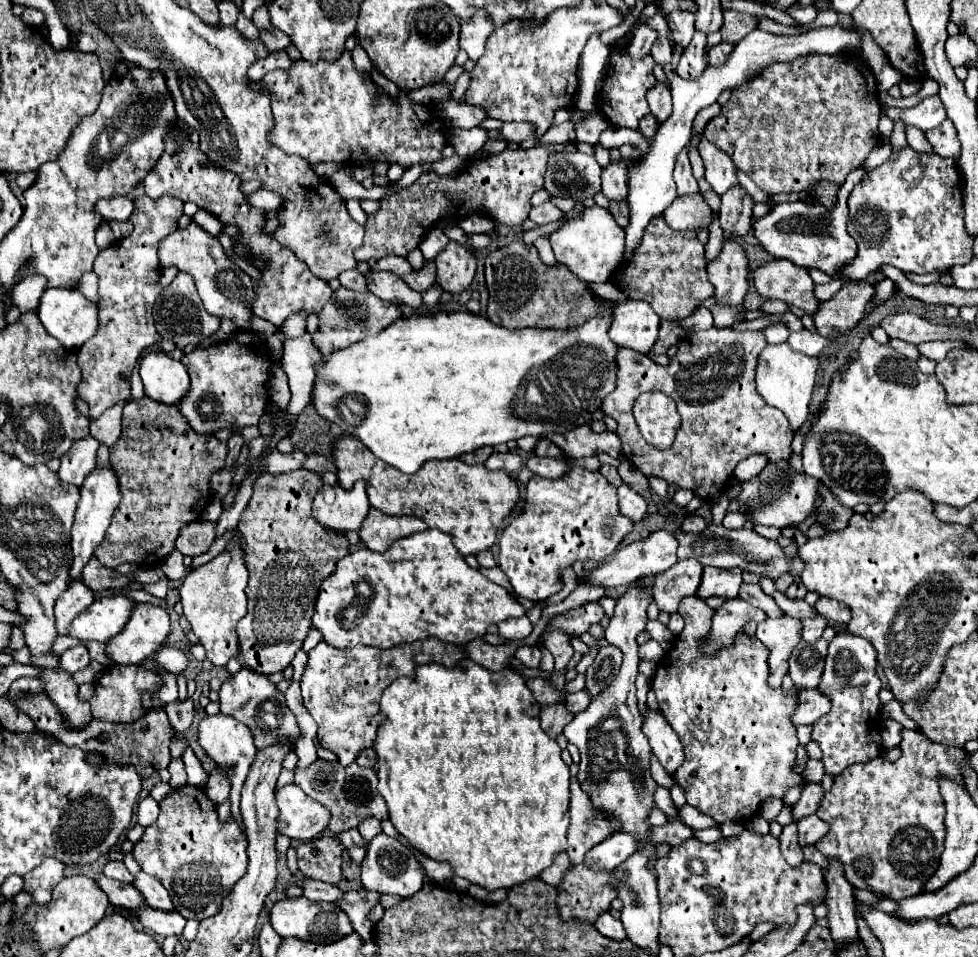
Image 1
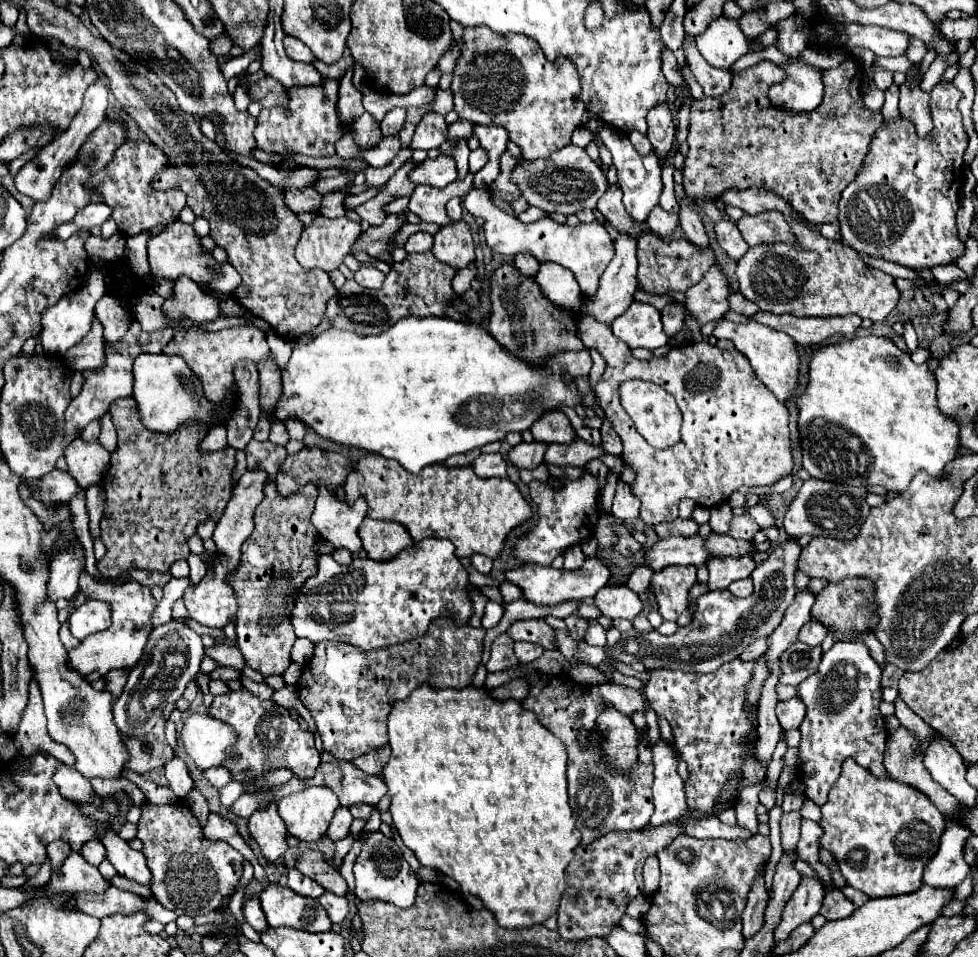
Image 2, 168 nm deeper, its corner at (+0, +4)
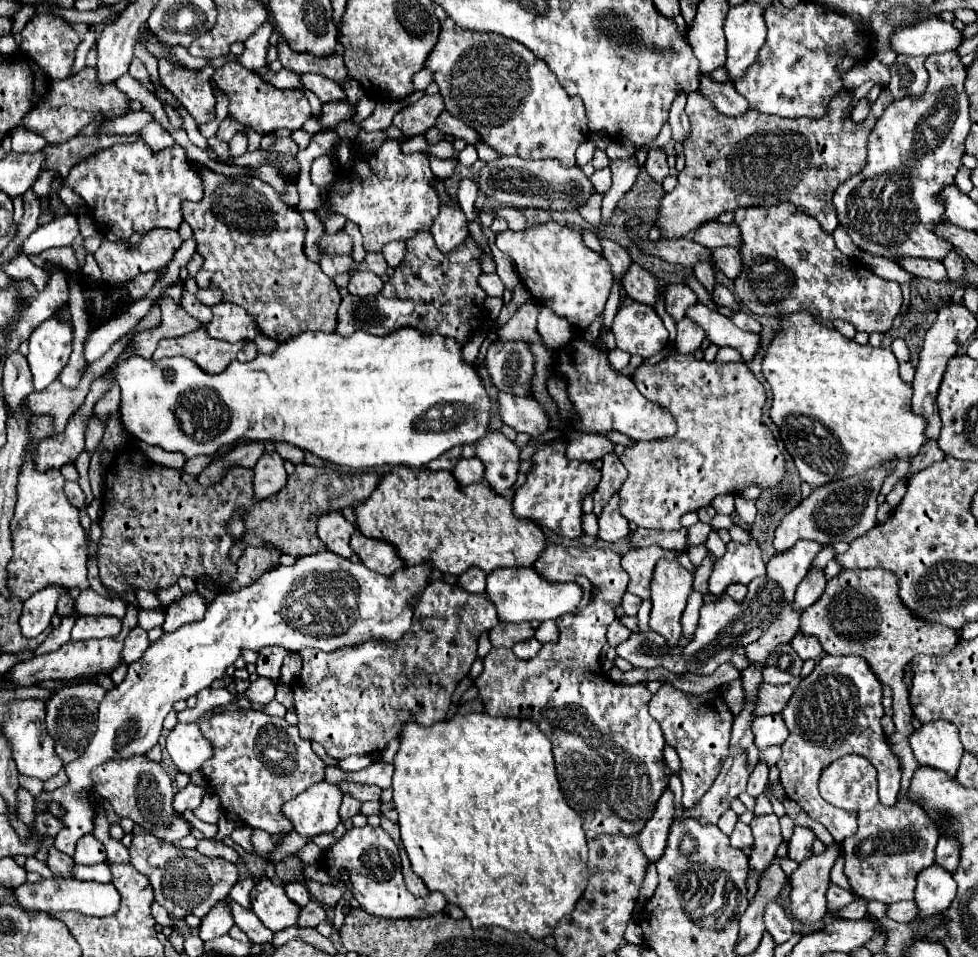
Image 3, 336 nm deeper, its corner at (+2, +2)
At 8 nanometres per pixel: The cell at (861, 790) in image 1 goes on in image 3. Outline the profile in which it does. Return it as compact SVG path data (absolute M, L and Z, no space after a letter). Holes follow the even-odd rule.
M846 755L846 757L834 761L832 765L828 765L820 775L818 789L820 789L820 795L834 807L842 807L846 811L858 813L858 833L854 833L854 837L848 837L842 843L844 859L846 859L844 875L848 877L852 893L862 899L880 901L884 905L912 899L914 887L916 887L916 875L934 863L934 849L938 843L938 829L934 829L934 825L930 825L930 819L926 817L926 813L922 813L922 807L918 803L912 803L906 799L900 799L892 807L882 807L882 803L878 801L876 769L872 767L872 763L868 759L864 759L860 755Z

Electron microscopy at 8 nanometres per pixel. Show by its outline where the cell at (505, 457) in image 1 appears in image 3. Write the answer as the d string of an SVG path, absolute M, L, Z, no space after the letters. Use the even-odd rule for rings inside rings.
M476 457L460 459L452 469L452 475L462 487L470 483L478 483L478 481L484 481L484 465L482 461L476 461Z

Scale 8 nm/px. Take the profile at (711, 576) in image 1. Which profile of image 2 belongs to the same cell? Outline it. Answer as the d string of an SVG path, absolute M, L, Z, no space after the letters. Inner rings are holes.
M714 557L706 563L706 567L710 571L708 589L716 591L716 589L728 589L730 583L744 579L744 577L750 577L756 563L752 561L752 557L744 557L744 559Z

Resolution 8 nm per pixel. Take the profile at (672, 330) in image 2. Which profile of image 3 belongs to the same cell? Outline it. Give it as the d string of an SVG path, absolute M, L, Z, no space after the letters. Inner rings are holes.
M674 283L674 285L668 285L666 287L666 311L676 319L680 321L684 317L684 311L694 305L698 301L698 295L688 287L688 285L682 285L682 283Z

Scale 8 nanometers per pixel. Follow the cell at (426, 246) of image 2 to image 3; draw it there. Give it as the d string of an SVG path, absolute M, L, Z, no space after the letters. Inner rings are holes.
M388 243L388 245L384 245L382 247L382 251L380 251L382 255L384 255L384 259L386 259L386 263L388 263L388 267L398 267L400 265L400 261L404 259L404 253L406 253L406 247L404 247L404 243Z

